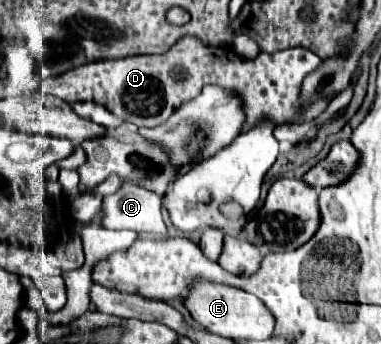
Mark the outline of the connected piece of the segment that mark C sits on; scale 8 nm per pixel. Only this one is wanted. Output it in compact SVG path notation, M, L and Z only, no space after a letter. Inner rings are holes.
M122 180L114 194L102 202L102 224L110 230L136 230L136 232L166 232L162 220L162 198L132 180Z

